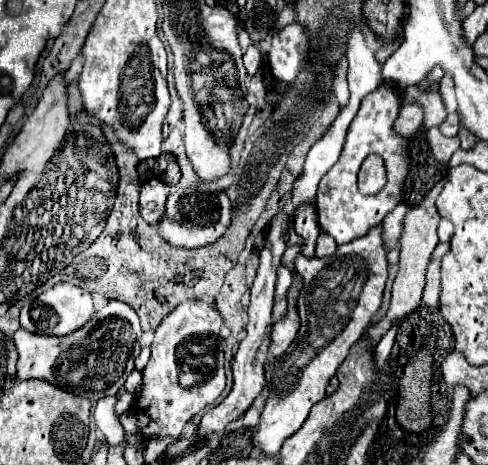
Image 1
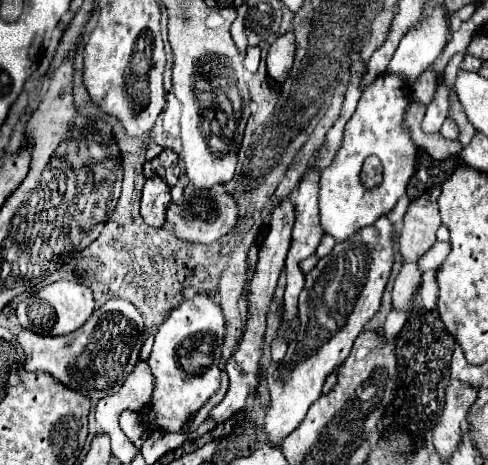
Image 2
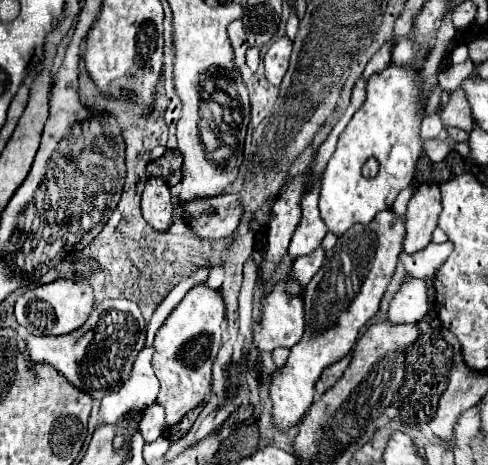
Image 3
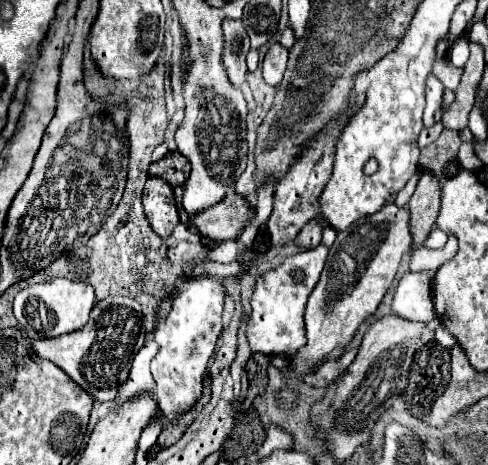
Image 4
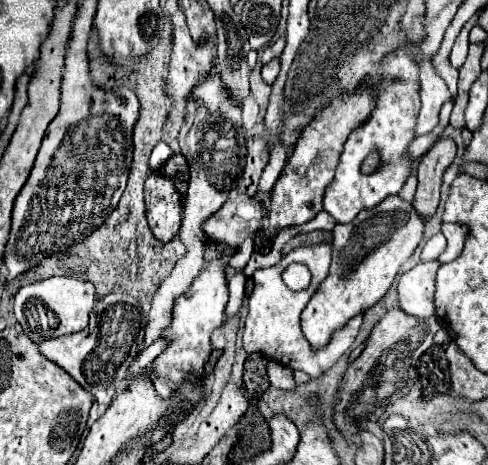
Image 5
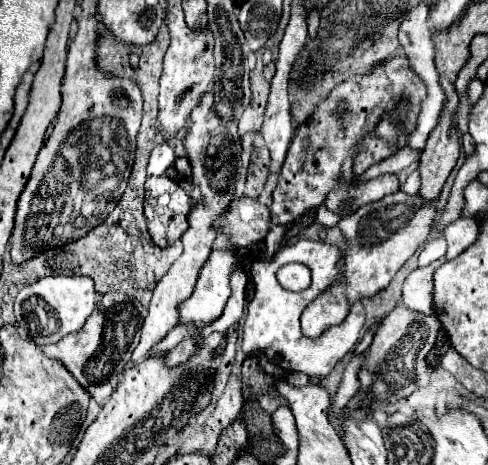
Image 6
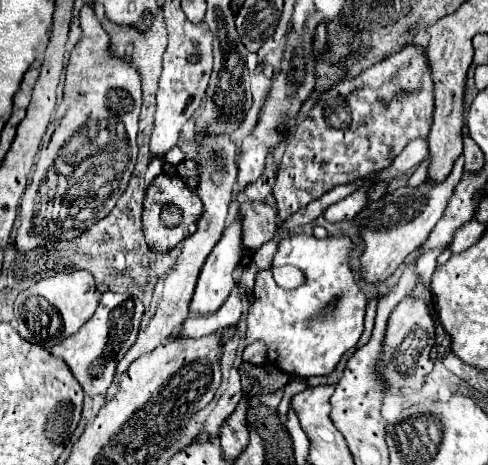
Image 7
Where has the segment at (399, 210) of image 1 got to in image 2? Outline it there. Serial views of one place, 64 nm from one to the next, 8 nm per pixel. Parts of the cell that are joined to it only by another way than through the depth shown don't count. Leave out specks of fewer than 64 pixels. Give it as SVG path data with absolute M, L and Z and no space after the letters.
M402 196L402 198L396 202L396 206L392 208L392 212L388 212L388 220L392 220L392 224L400 226L400 224L402 224L402 218L404 218L404 214L406 214L408 204L410 204L410 198L408 198L408 196Z

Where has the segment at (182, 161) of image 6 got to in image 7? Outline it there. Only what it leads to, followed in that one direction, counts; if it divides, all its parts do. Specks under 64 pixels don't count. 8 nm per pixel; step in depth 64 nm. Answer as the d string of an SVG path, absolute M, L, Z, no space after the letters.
M184 160L182 164L176 166L180 178L190 186L190 188L196 188L198 186L198 164L196 160Z

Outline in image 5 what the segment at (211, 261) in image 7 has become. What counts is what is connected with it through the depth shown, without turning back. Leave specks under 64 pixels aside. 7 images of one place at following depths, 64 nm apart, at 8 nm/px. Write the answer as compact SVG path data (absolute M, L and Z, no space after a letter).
M216 258L200 272L200 276L196 276L192 288L188 288L188 294L180 296L180 300L176 300L174 304L172 324L168 326L168 332L164 332L164 336L172 338L172 344L152 362L152 380L162 396L170 396L176 390L178 380L188 378L190 368L202 372L204 360L210 354L210 334L212 330L222 326L226 302L228 302L226 264L220 258Z

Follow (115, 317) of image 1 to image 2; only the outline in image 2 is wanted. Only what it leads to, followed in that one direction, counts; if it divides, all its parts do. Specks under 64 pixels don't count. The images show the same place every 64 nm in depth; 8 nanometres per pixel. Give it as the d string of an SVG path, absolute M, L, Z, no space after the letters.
M108 300L88 322L72 334L64 336L40 336L30 330L18 334L18 342L24 348L24 368L44 370L58 378L64 386L98 402L120 390L126 376L134 370L144 340L144 322L136 306L128 300Z

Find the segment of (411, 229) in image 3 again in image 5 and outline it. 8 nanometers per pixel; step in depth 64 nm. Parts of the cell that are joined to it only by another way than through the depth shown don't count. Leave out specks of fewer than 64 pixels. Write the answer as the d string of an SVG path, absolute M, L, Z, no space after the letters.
M438 136L430 150L418 164L418 190L414 196L414 208L426 216L426 220L436 212L440 202L442 176L456 158L456 142L450 136Z

